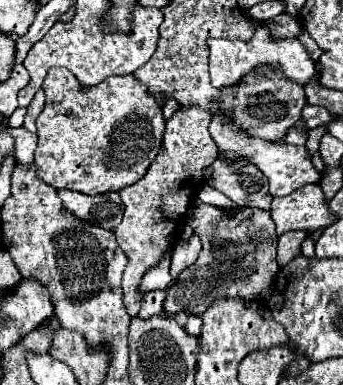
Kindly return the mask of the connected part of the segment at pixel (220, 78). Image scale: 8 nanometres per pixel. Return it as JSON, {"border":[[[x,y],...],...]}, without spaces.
{"border":[[[252,20],[252,22],[256,26],[256,34],[254,34],[254,38],[250,42],[242,42],[242,40],[214,40],[214,38],[208,40],[212,84],[216,88],[236,84],[236,82],[240,82],[240,78],[244,74],[252,72],[252,68],[258,66],[258,64],[280,66],[290,80],[294,80],[298,84],[306,84],[312,78],[312,74],[314,74],[314,62],[310,60],[306,48],[300,44],[300,40],[298,38],[272,40],[268,28],[264,26],[264,22],[260,22],[260,20]]]}

